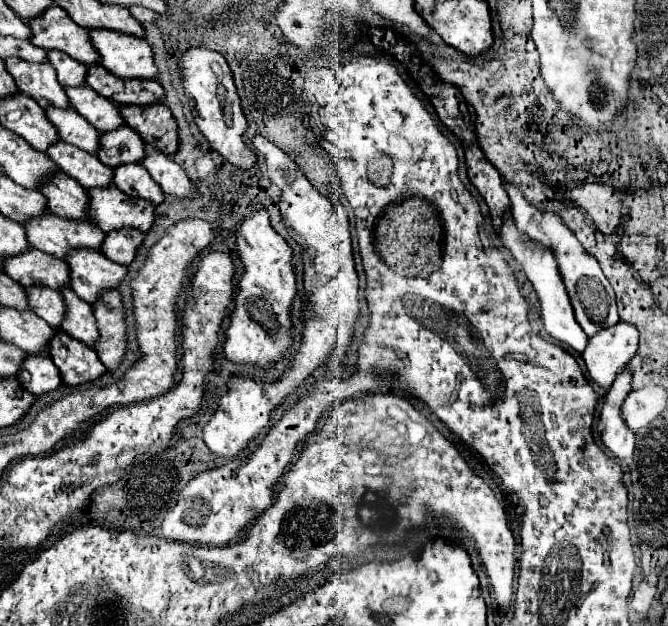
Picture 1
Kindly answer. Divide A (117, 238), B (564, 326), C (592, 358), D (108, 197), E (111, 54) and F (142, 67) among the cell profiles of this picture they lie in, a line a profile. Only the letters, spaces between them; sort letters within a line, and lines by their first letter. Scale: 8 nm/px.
A
B
C
D
E F

